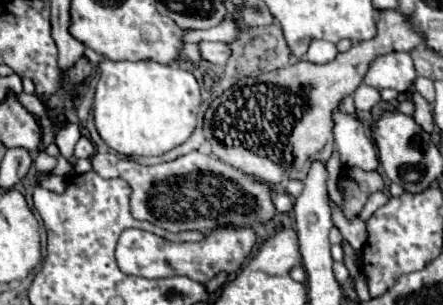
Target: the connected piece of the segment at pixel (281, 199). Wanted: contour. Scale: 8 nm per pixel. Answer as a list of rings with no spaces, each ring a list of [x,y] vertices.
[[[275,193],[273,203],[275,203],[277,211],[281,211],[281,213],[287,213],[287,211],[293,209],[293,201],[291,201],[291,197],[287,193]]]

